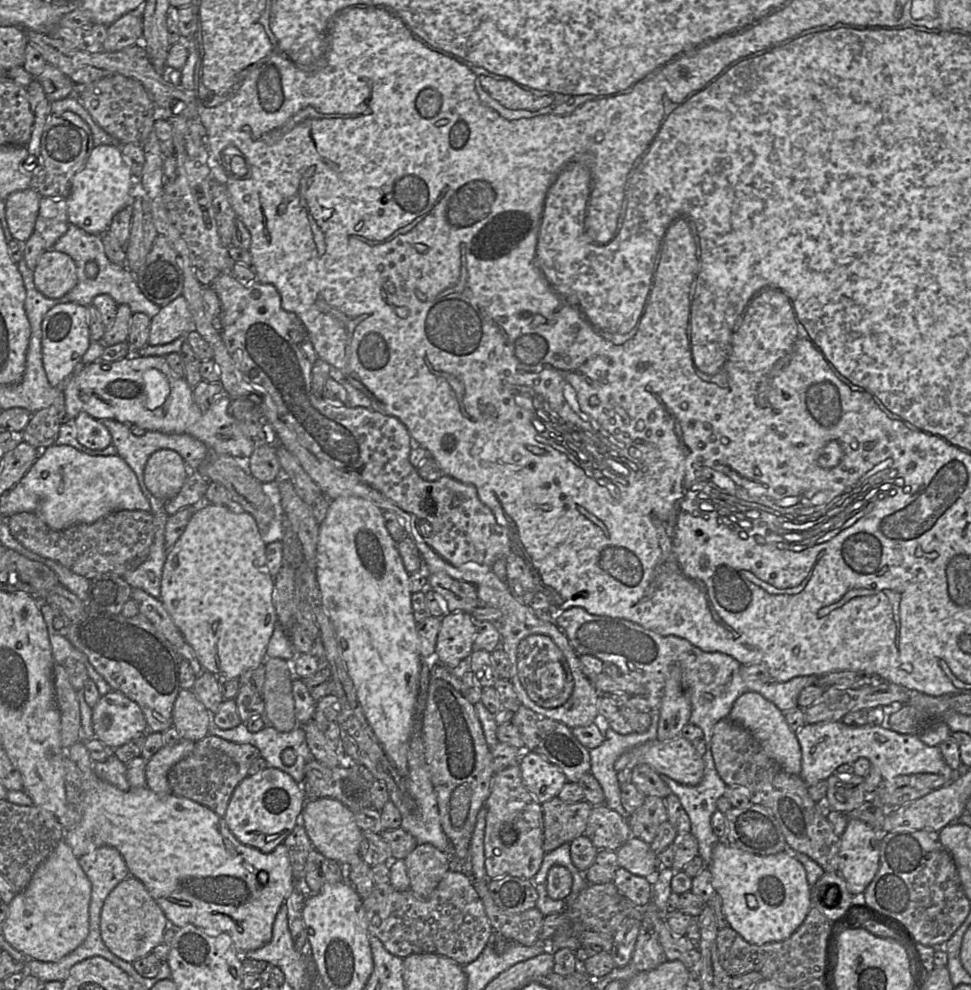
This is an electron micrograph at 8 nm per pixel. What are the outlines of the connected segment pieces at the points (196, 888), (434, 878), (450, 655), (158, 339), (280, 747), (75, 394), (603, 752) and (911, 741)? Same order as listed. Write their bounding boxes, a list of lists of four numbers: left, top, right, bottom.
[[63,741,295,953],[403,844,451,900],[435,611,476,664],[148,295,195,346],[209,721,314,783],[62,354,254,459],[589,722,657,820],[796,721,954,785]]

